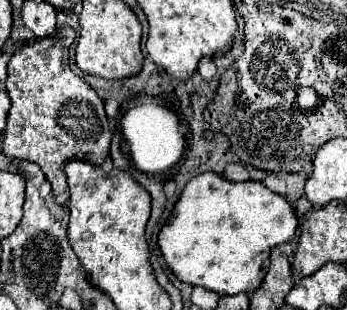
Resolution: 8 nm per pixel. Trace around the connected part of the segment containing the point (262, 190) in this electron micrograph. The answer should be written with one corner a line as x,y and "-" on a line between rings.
215,172
197,174
175,204
175,218
159,232
159,248
173,274
217,294
255,292
267,274
273,246
289,242
299,220
285,196
261,182
231,182

